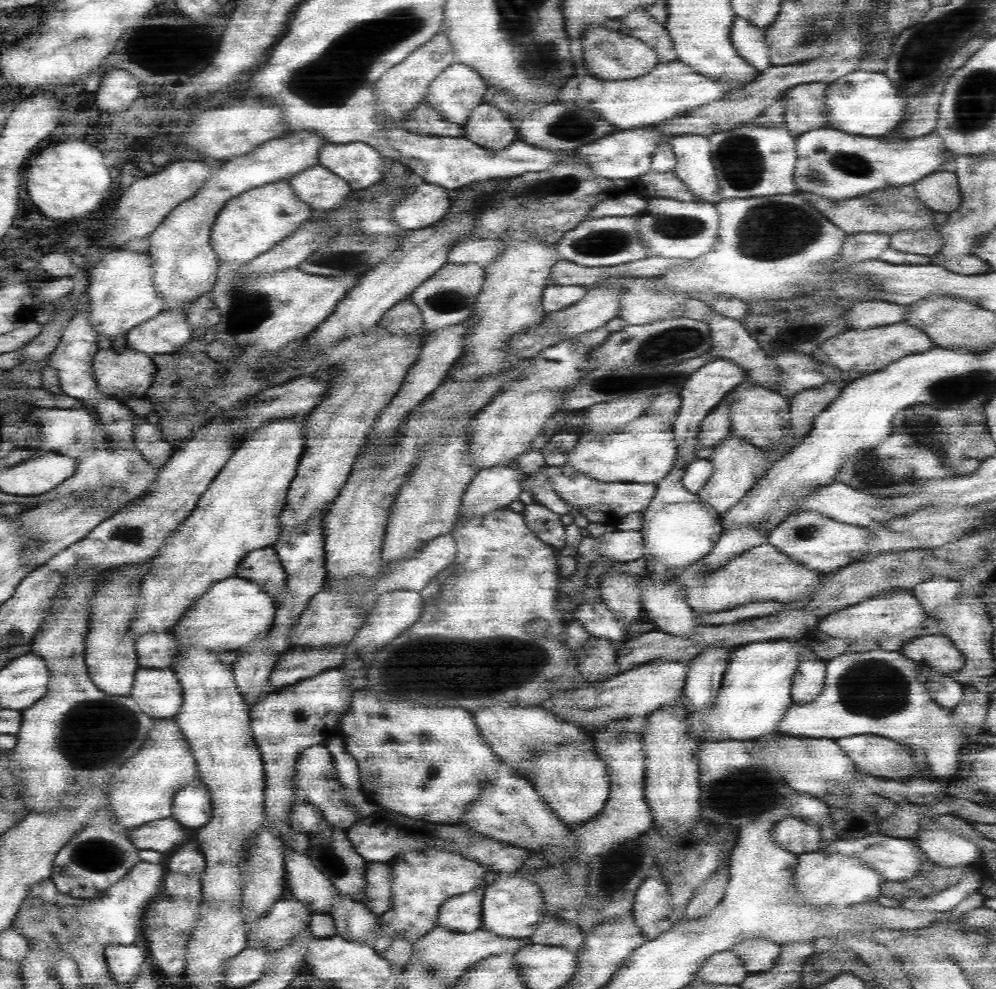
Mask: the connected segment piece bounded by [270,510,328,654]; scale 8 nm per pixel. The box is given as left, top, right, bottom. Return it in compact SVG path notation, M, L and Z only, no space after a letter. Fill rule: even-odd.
M318 510L312 514L310 520L298 524L298 526L288 526L282 530L278 542L272 546L288 574L288 592L290 592L290 602L284 602L274 618L274 624L270 628L272 638L274 638L274 654L278 654L282 650L288 652L292 650L292 646L288 644L288 632L294 626L294 622L302 616L302 612L308 608L310 600L324 590L326 586L326 528L324 528L324 518L328 516L328 510Z

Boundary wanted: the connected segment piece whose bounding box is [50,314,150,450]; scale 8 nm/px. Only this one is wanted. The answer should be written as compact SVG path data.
M76 314L68 328L64 330L64 336L58 344L58 348L54 350L54 358L50 362L52 368L58 370L58 378L60 378L60 386L68 396L80 398L80 400L94 400L96 402L96 410L100 414L100 422L102 422L102 432L106 432L106 448L122 448L118 444L124 444L126 450L136 450L134 446L134 426L136 424L146 424L150 418L140 418L138 414L134 414L130 408L126 408L124 404L120 404L118 400L112 398L104 398L98 392L98 382L94 378L94 370L92 370L92 356L98 352L98 340L100 336L94 332L92 322L90 322L90 314Z

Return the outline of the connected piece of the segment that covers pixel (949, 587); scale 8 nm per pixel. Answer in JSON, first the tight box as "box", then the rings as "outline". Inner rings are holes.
{"box":[912,578,962,614],"outline":[[[930,578],[930,580],[914,586],[912,590],[928,614],[928,612],[934,612],[940,606],[944,606],[948,600],[952,600],[958,594],[960,586],[962,586],[962,582],[956,582],[950,578]]]}

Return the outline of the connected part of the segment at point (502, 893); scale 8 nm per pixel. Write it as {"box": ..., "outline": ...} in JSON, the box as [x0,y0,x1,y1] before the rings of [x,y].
{"box":[482,872,548,938],"outline":[[[500,872],[496,884],[488,886],[484,892],[484,902],[482,902],[482,930],[490,930],[494,934],[506,936],[506,938],[530,938],[540,920],[544,918],[544,914],[548,914],[544,898],[540,888],[536,886],[532,876],[524,876],[524,874],[508,874],[508,872]]]}

